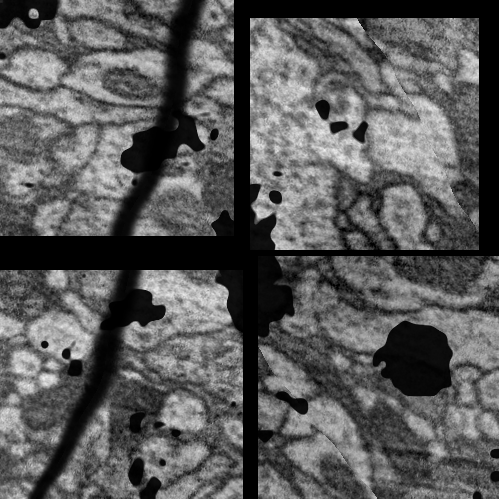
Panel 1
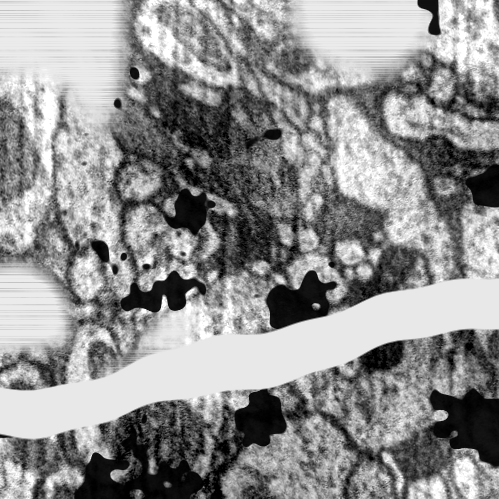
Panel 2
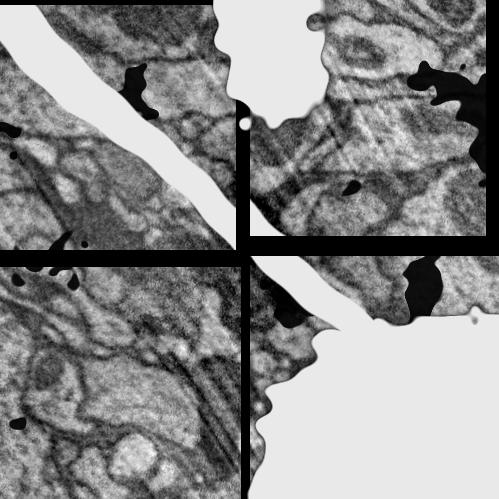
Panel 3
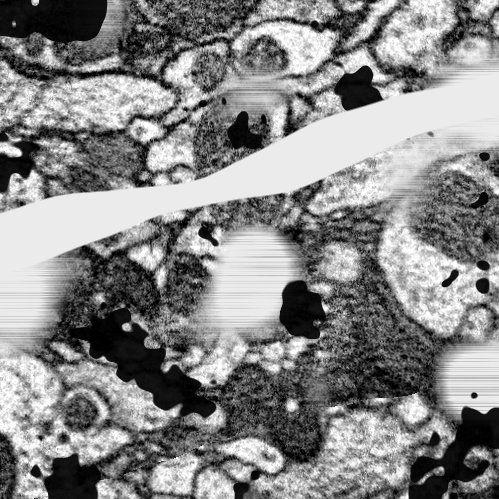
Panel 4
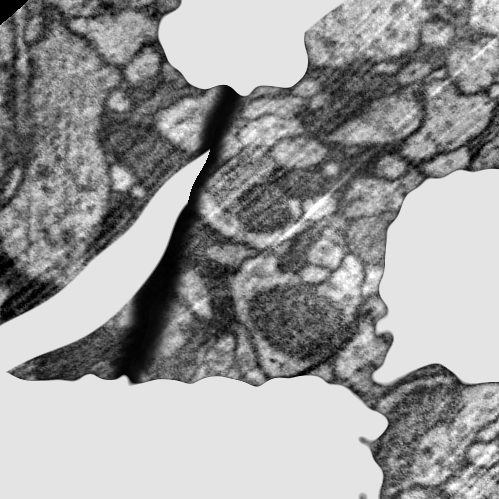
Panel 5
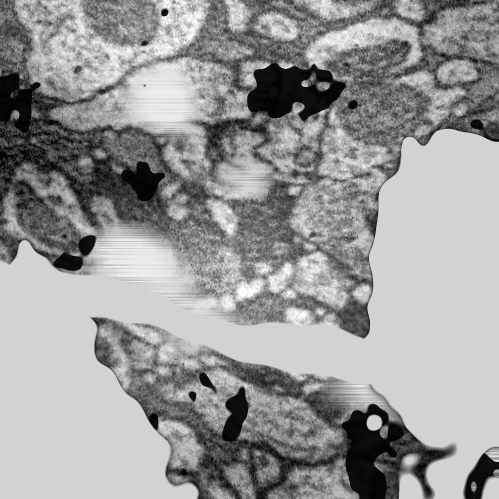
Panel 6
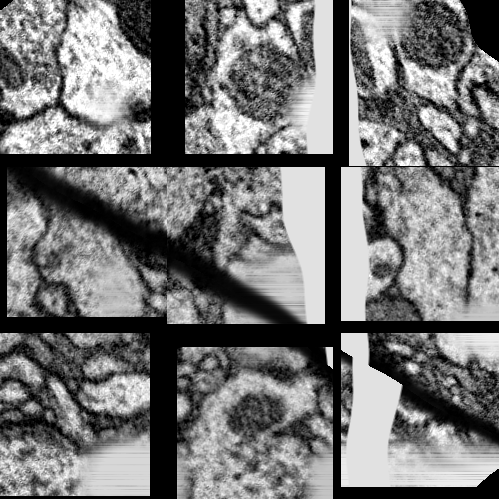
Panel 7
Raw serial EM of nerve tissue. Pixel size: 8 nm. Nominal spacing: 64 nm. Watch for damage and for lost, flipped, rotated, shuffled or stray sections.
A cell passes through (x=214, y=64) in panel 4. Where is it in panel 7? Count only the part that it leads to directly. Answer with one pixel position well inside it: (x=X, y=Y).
(x=408, y=158)

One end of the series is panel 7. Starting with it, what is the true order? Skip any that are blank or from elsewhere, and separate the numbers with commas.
7, 6, 2, 1, 3, 5, 4

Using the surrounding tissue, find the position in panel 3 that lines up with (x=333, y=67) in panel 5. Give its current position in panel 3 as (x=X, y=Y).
(x=14, y=320)

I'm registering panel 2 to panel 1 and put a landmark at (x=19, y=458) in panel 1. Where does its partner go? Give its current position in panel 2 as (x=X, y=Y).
(x=442, y=240)

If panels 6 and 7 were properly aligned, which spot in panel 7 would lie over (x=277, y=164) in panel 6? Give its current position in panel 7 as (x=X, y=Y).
(x=241, y=201)

